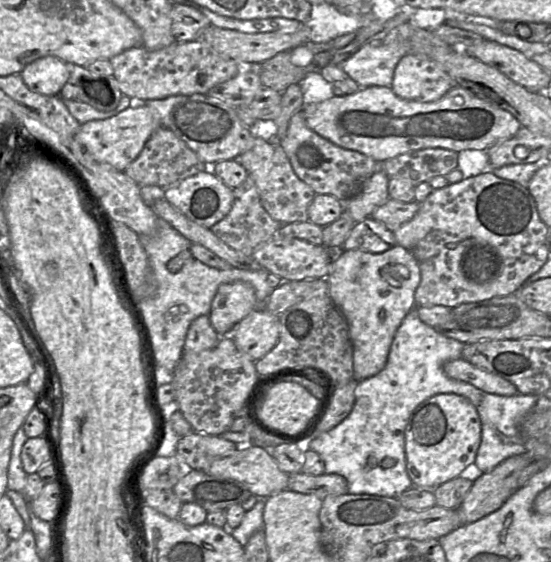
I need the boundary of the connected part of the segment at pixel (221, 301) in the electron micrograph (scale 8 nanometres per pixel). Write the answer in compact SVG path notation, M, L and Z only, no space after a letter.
M243 281L221 284L211 303L210 322L223 336L241 320L258 308L254 288Z

